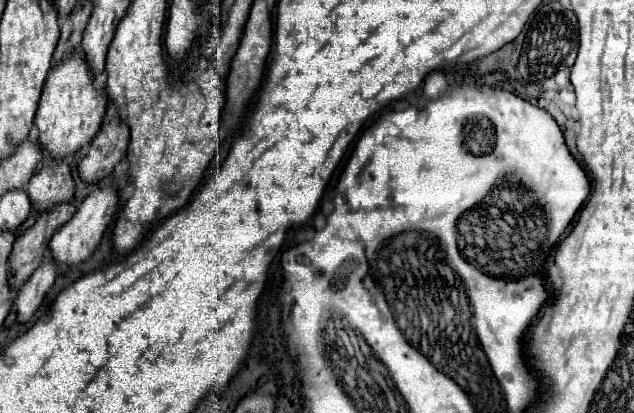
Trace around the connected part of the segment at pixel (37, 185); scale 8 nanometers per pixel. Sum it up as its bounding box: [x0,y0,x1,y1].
[27,160,73,214]

